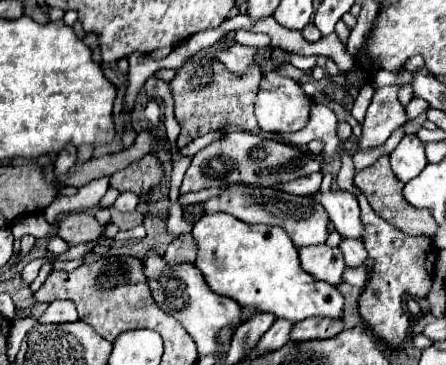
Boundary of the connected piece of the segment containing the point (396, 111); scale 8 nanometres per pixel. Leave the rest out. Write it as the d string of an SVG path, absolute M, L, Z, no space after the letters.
M384 86L376 90L366 112L362 136L358 140L360 152L382 146L396 128L406 124L404 106L398 102L398 88L400 86Z

